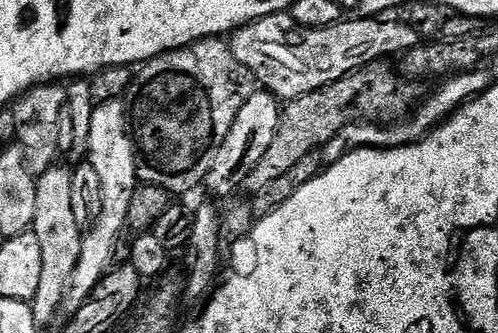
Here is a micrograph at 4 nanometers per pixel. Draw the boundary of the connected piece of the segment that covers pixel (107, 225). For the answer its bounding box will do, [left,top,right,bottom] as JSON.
[63,101,139,315]

